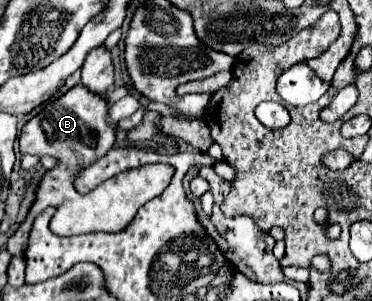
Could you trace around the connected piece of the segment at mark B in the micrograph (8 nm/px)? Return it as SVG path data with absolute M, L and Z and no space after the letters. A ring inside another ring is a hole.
M76 85L66 91L56 103L44 105L44 109L32 117L20 135L20 153L30 155L52 155L64 169L80 169L94 163L104 155L116 139L116 129L108 121L108 101L102 95L92 93L84 85Z

